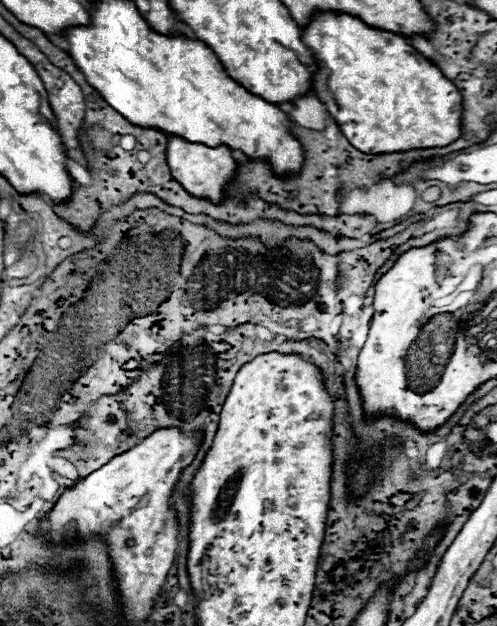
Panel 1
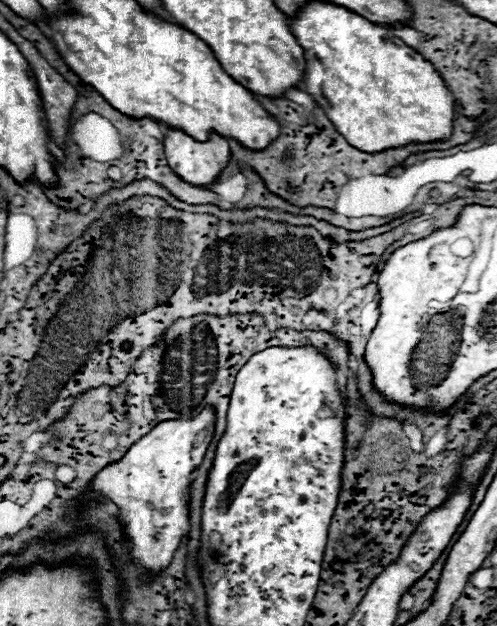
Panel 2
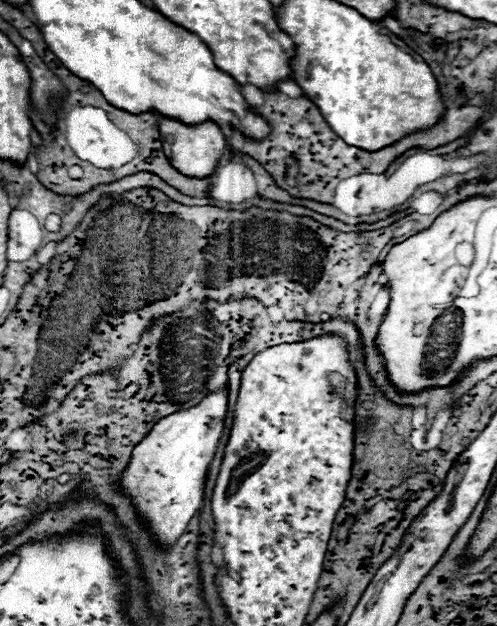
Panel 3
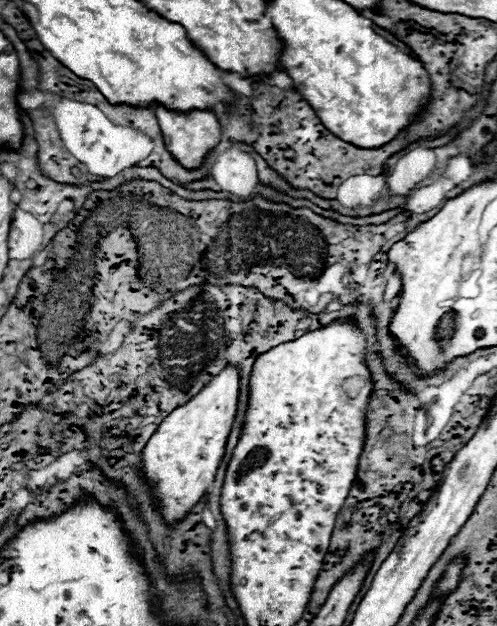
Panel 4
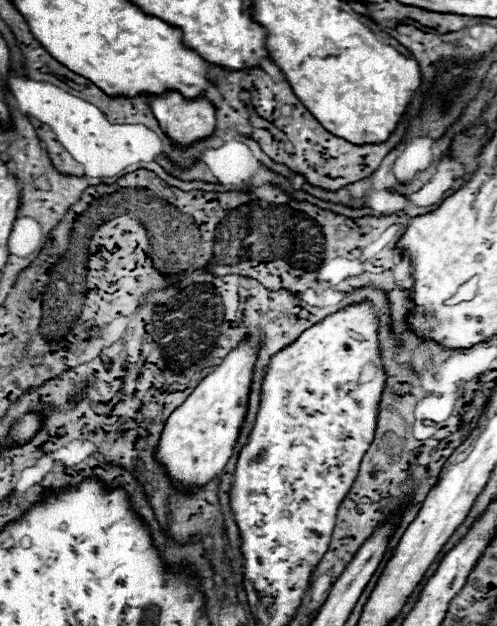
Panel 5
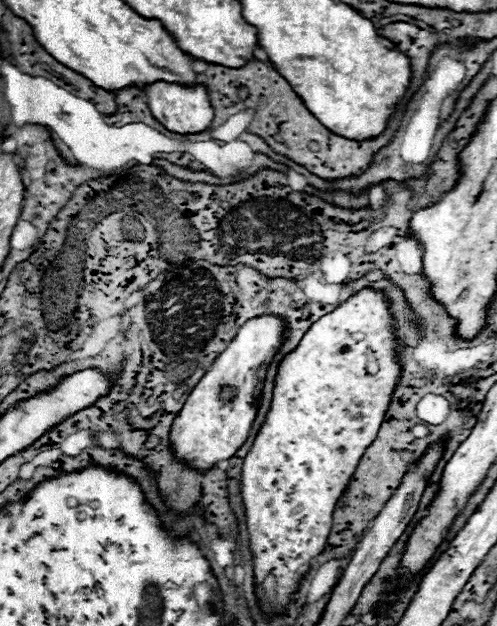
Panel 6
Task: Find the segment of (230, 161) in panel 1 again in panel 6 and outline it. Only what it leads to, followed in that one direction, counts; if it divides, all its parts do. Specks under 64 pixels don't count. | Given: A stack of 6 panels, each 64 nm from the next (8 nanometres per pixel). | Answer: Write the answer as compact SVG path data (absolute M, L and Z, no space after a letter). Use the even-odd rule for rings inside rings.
M156 82L152 86L144 88L148 98L148 108L152 110L152 116L174 134L200 134L206 132L214 120L214 108L210 104L210 98L206 94L206 88L202 84L190 88L180 84L168 84L168 82Z

